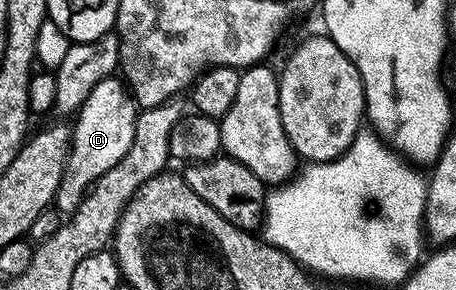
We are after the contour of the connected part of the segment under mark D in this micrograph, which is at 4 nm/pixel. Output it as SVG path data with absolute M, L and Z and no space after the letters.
M111 77L96 85L77 112L71 130L70 152L64 164L61 184L53 204L60 214L70 216L77 211L86 191L108 169L112 169L128 153L135 133L135 117L138 109L123 82Z

